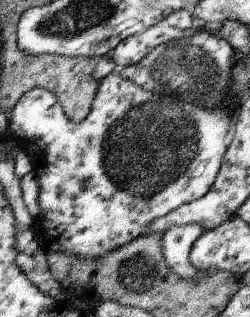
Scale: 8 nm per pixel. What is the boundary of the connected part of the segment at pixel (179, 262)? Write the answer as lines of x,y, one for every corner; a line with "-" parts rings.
197,223
171,225
162,237
162,252
167,266
180,277
192,279
197,270
189,264
188,254
193,241
204,230

